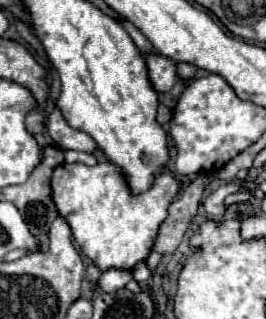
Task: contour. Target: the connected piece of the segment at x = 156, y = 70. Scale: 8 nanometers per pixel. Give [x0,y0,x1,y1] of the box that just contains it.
[146,55,176,93]

